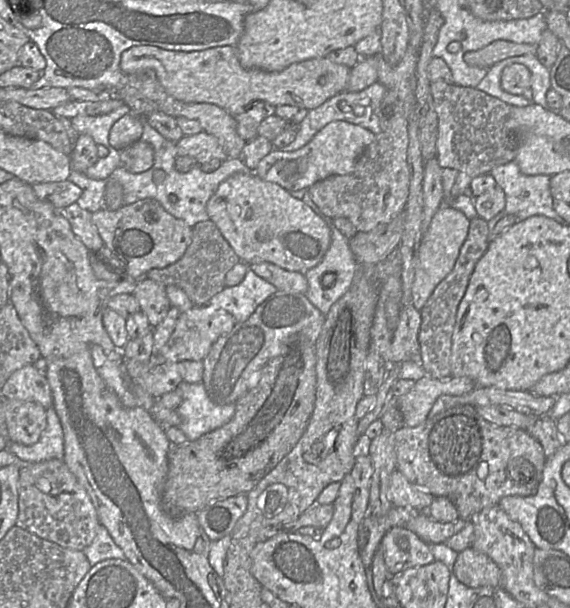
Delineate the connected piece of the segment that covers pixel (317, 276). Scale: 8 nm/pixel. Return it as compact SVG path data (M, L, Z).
M308 192L304 195L303 201L328 224L331 231L330 246L324 258L319 264L303 273L308 281L308 290L304 295L322 314L327 315L331 306L343 296L352 285L358 271L358 263L350 249L349 239L334 227L333 219L321 213Z

